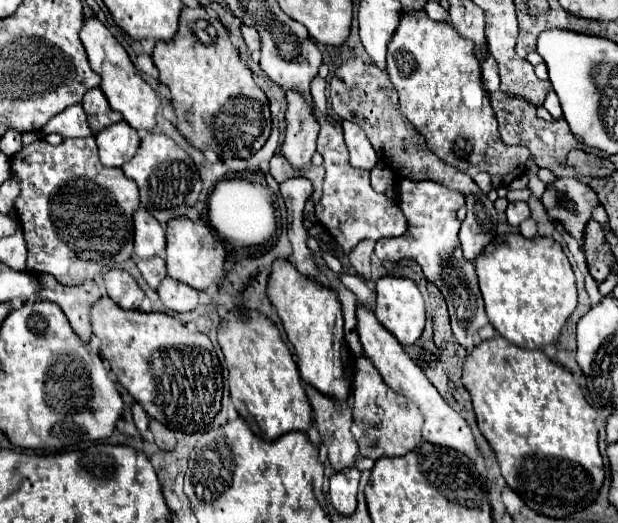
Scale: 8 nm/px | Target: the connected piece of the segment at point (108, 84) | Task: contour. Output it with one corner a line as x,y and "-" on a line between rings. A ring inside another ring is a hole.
90,17
84,21
82,29
80,29
80,41
86,49
90,67
102,77
100,81
100,89
104,91
110,107
114,111
120,111
124,115
124,119
134,127
134,129
142,129
142,131
152,131
156,127
156,109
160,105
158,95
154,93
154,89
138,75
136,67
132,65
126,49
116,41
116,37
96,19

